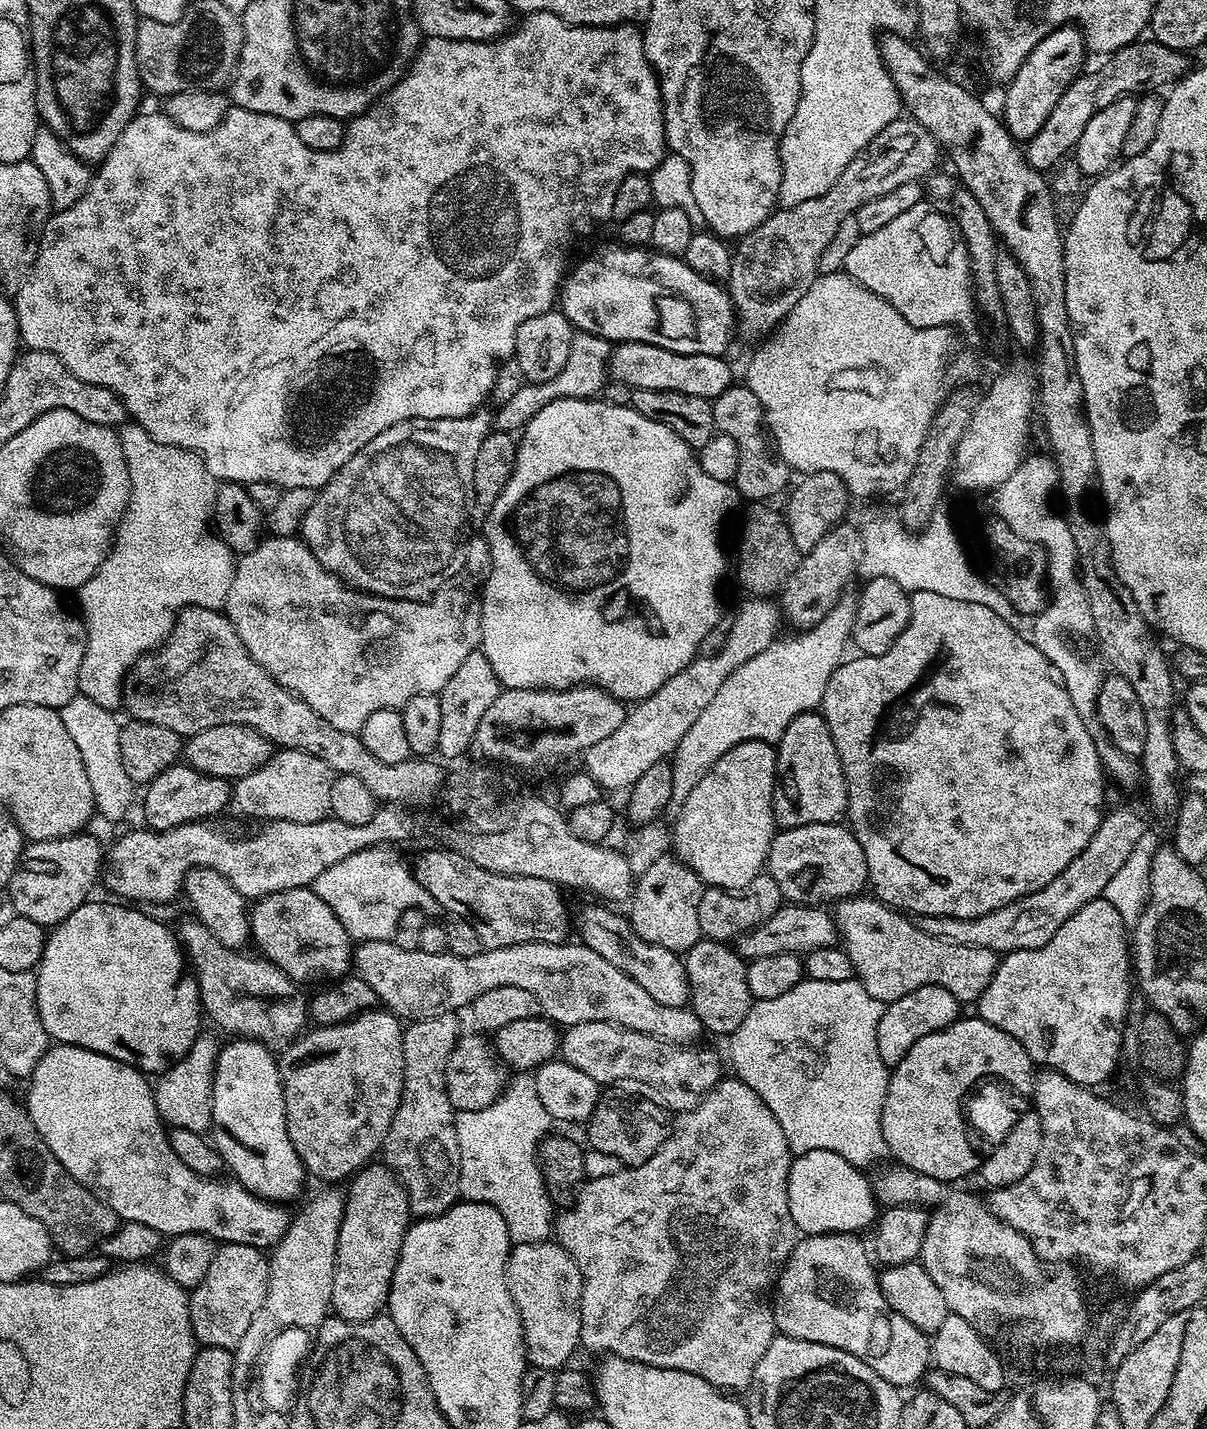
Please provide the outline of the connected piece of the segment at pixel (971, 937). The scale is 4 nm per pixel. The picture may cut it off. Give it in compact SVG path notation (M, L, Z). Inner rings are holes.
M1116 808L1112 813L1105 815L1101 819L1098 830L1094 830L1094 838L1042 890L1034 890L1025 896L1019 896L1014 902L994 910L990 914L982 914L978 918L950 918L949 916L921 916L918 920L918 926L926 934L938 938L947 944L954 946L974 946L982 950L990 950L997 954L1007 954L1017 952L1018 950L1034 950L1046 946L1054 934L1058 934L1058 929L1062 927L1062 922L1082 906L1091 900L1099 900L1106 890L1106 882L1122 870L1126 863L1126 858L1134 850L1134 846L1139 840L1145 839L1144 820L1132 808Z

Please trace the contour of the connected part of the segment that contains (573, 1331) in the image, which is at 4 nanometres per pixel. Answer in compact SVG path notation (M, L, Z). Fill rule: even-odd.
M518 1244L508 1253L506 1282L524 1331L524 1354L533 1368L559 1370L580 1343L580 1295L584 1279L574 1258L560 1244Z

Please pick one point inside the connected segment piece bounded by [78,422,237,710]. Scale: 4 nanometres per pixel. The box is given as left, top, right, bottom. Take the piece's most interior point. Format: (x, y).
(165, 556)

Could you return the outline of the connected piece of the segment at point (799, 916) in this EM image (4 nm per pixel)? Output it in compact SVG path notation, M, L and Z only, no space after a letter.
M788 902L774 914L770 914L766 922L737 936L734 947L739 956L747 962L758 958L770 958L770 954L782 954L783 952L803 954L815 948L835 948L840 939L836 917L827 907Z

